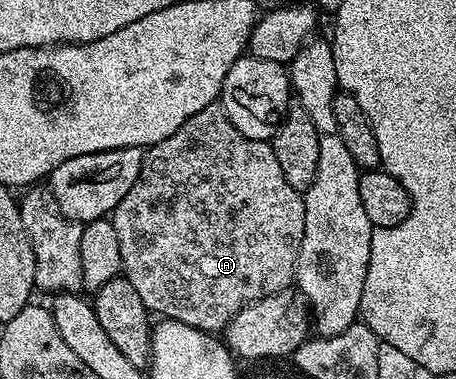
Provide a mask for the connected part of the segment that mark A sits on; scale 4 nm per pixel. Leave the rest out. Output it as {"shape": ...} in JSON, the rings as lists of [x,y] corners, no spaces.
{"shape":[[[219,102],[206,105],[206,109],[198,109],[198,113],[194,113],[194,117],[190,117],[190,121],[186,121],[178,128],[170,137],[166,137],[166,141],[158,141],[154,146],[147,148],[144,151],[144,160],[142,161],[142,169],[138,173],[138,181],[134,181],[134,185],[130,185],[130,193],[126,193],[126,197],[122,197],[122,201],[118,201],[118,205],[111,213],[111,221],[114,225],[114,230],[118,233],[118,245],[122,248],[122,265],[124,270],[122,272],[123,278],[130,281],[130,285],[134,285],[138,297],[142,297],[142,305],[146,305],[149,313],[156,317],[163,317],[165,319],[173,319],[174,321],[182,321],[182,325],[190,325],[194,329],[203,331],[205,333],[220,333],[227,328],[228,322],[238,314],[246,305],[250,305],[254,301],[263,299],[266,295],[278,295],[287,292],[293,286],[296,278],[296,262],[298,261],[298,253],[302,245],[302,237],[306,229],[306,205],[304,204],[304,197],[301,192],[294,189],[294,185],[286,182],[286,177],[282,177],[282,168],[278,166],[278,157],[274,157],[274,149],[271,142],[266,139],[251,139],[246,137],[232,122],[229,121],[227,113],[224,108],[220,106]]]}

